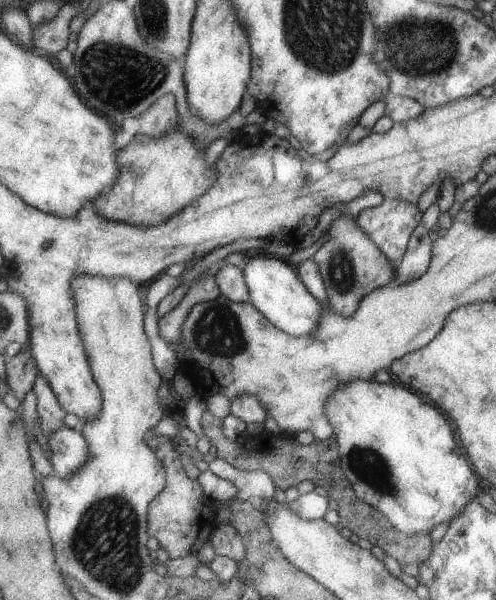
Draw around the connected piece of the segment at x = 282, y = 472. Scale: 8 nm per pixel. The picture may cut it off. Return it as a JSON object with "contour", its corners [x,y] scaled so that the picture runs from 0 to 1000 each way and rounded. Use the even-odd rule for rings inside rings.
{"contour":[[[419,682],[411,685],[405,708],[411,723],[435,747],[440,763],[456,767],[482,783],[526,782],[534,785],[550,798],[554,808],[571,818],[585,810],[597,810],[607,800],[627,800],[639,815],[681,838],[679,855],[690,877],[702,878],[724,897],[746,900],[754,910],[766,912],[774,923],[794,928],[810,943],[847,942],[867,927],[873,908],[867,885],[849,887],[845,892],[817,892],[784,870],[772,853],[726,833],[690,783],[683,743],[671,728],[653,733],[635,732],[623,742],[607,742],[597,735],[595,725],[585,722],[556,725],[528,715],[522,722],[490,727],[468,737],[452,727],[448,705],[450,700],[435,697]]]}

